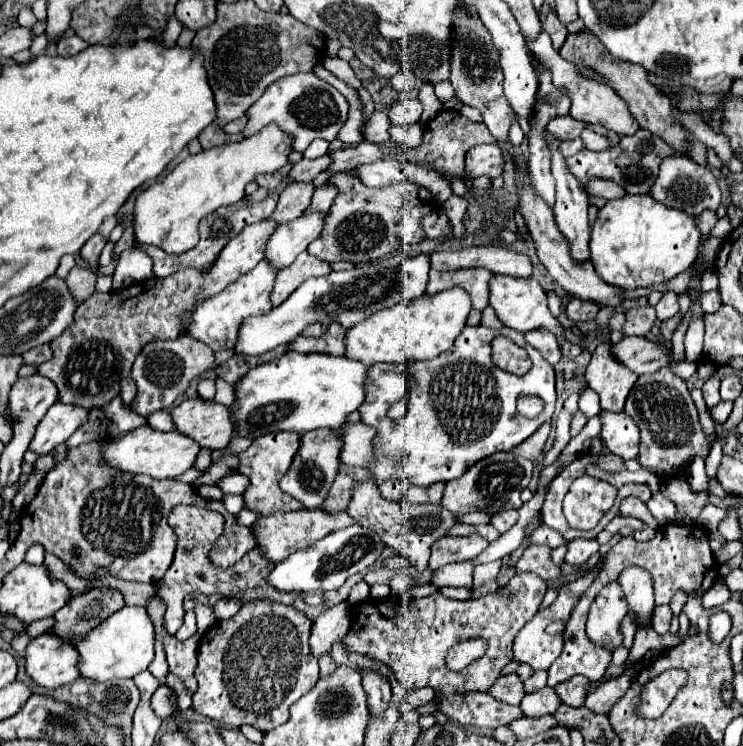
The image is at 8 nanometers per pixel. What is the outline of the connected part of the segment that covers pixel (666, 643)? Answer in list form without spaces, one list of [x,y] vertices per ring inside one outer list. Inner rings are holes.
[[[652,627],[638,629],[636,637],[634,637],[634,645],[632,645],[632,649],[628,653],[628,659],[624,663],[624,669],[632,669],[644,657],[644,653],[648,649],[650,651],[662,651],[664,647],[674,647],[676,643],[678,643],[678,635],[672,635],[672,633],[658,635]]]

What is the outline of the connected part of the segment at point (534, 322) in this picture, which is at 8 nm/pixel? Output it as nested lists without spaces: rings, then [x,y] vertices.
[[[494,275],[492,281],[490,281],[490,307],[496,311],[498,319],[506,327],[512,327],[512,329],[516,329],[520,333],[526,333],[526,331],[532,331],[532,329],[548,329],[548,331],[552,331],[556,335],[558,345],[560,345],[560,351],[562,351],[562,355],[566,359],[576,359],[580,355],[582,347],[576,345],[576,343],[570,343],[566,339],[564,327],[550,313],[548,303],[546,303],[546,293],[544,293],[542,285],[534,277],[514,279],[510,275]]]

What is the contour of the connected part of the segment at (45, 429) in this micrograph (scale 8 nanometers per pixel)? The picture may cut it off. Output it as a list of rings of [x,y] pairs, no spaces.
[[[56,401],[36,427],[36,435],[30,443],[30,449],[36,451],[38,455],[46,455],[56,445],[64,443],[86,421],[88,411],[84,407],[72,407],[70,403]]]

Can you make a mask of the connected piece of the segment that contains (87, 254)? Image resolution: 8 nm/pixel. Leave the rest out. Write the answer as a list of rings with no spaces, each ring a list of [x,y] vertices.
[[[96,233],[96,235],[92,235],[92,237],[86,241],[86,245],[80,249],[80,255],[82,255],[82,259],[86,261],[86,265],[88,265],[90,271],[94,271],[94,269],[98,267],[98,257],[100,257],[100,253],[102,253],[102,247],[104,247],[104,239],[102,239],[100,233]]]

